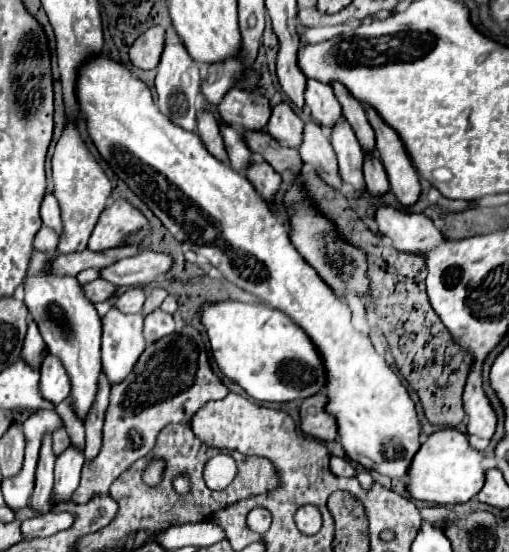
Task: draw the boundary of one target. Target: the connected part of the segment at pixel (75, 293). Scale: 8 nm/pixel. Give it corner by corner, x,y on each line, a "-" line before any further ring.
36,248
32,250
28,274
24,280
24,302
40,328
48,352
62,360
72,384
72,410
82,422
86,422
90,408
94,406
98,378
102,374
102,322
94,310
94,304
86,298
82,284
74,276
54,272
54,256
56,252
42,252

